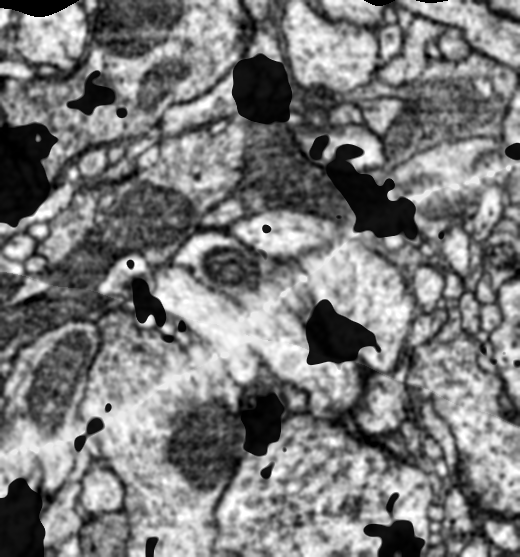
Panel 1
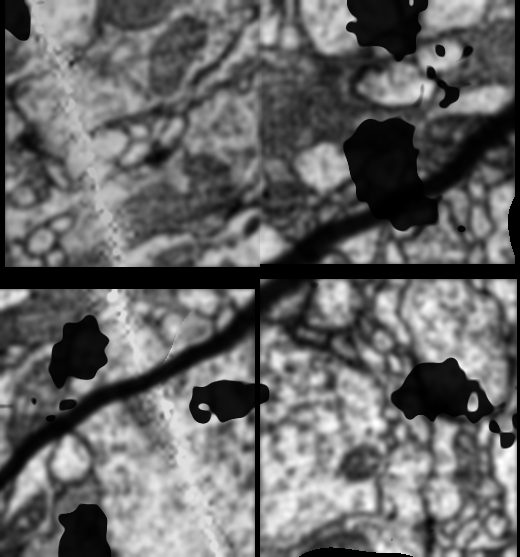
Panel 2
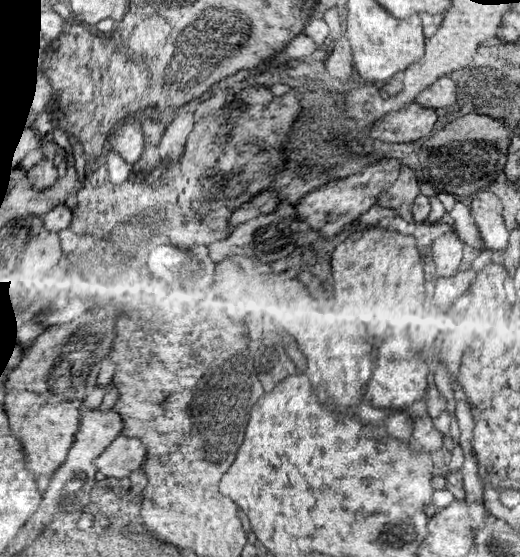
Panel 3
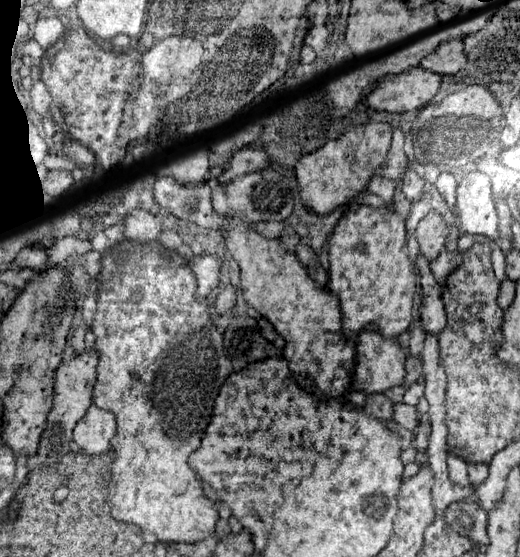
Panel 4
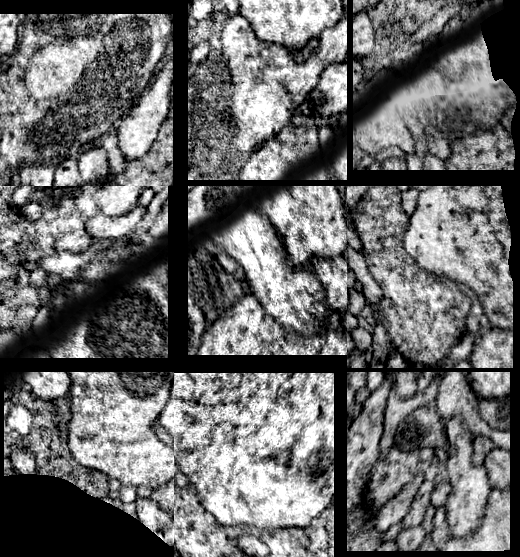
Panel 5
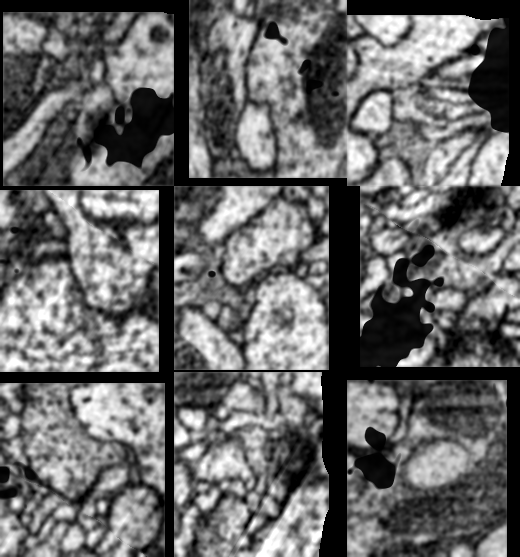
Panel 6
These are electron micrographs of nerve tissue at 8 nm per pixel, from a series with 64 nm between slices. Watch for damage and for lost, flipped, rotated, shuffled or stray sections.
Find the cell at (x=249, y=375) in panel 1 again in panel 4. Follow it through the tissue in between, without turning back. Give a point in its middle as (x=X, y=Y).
(x=224, y=301)

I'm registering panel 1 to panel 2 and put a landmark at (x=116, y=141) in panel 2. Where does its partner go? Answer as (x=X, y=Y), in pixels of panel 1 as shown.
(x=95, y=166)

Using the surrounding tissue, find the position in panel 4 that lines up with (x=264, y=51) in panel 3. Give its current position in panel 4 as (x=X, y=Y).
(x=278, y=68)

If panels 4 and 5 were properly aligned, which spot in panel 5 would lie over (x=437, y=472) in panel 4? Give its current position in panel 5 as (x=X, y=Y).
(x=391, y=387)

